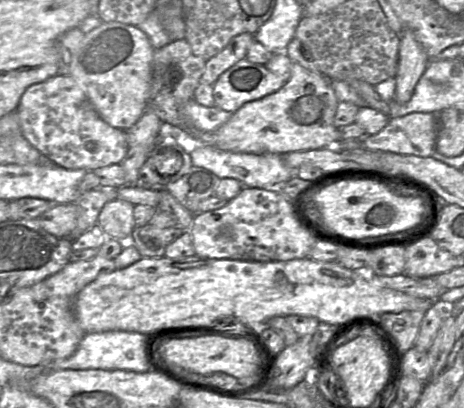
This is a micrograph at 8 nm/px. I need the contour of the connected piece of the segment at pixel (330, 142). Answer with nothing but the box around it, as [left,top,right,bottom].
[204,62,341,154]

